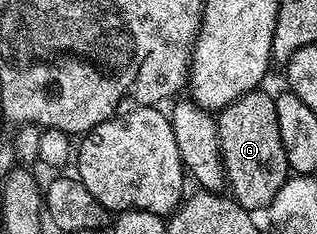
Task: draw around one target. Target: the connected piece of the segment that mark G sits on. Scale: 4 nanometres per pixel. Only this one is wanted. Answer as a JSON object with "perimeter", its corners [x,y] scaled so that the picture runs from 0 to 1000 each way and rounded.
{"perimeter":[[[823,393],[770,397],[681,487],[719,821],[735,855],[789,902],[836,902],[918,752],[905,645],[893,645],[893,577],[880,577],[874,436],[858,393]]]}

